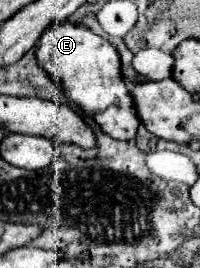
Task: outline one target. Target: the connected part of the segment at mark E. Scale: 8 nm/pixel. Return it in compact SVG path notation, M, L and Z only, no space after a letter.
M53 22L35 44L39 66L55 80L57 88L75 102L85 116L93 118L101 130L115 140L131 140L141 120L135 114L133 100L121 78L121 60L111 42L93 34L87 26L75 22Z

